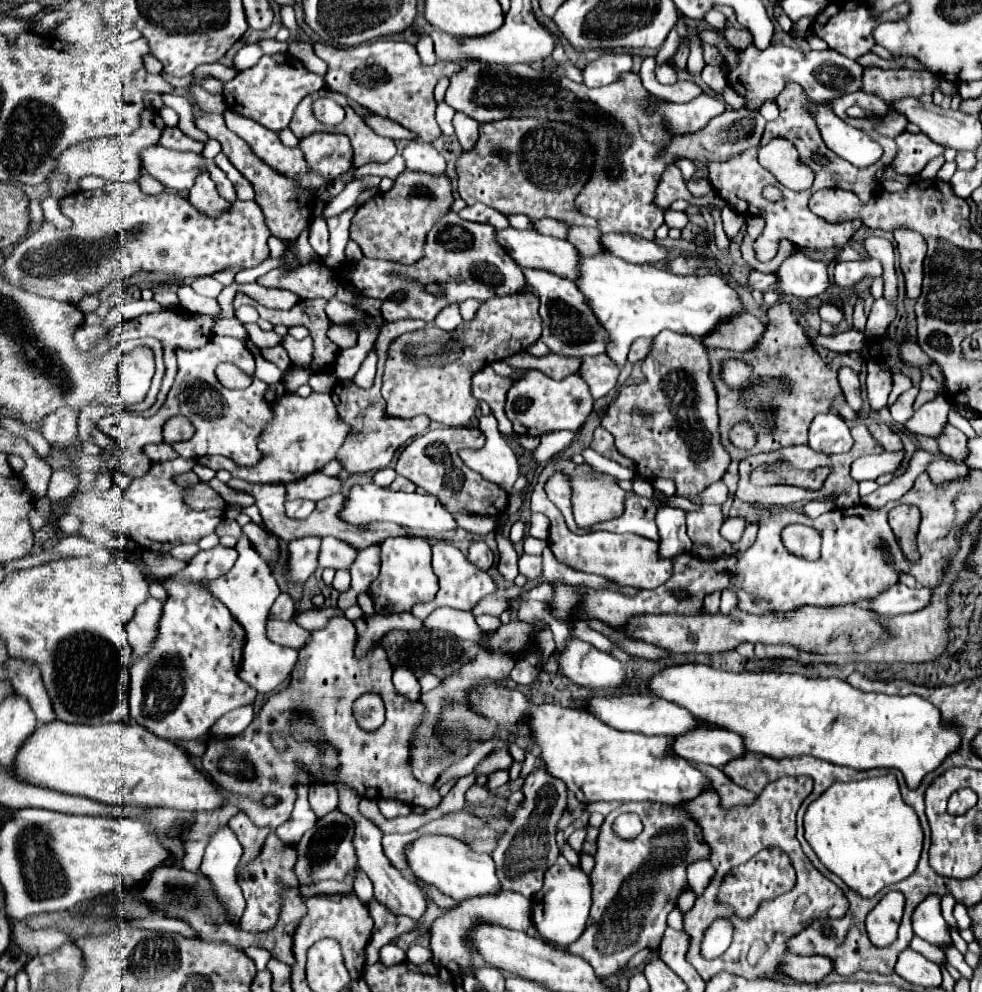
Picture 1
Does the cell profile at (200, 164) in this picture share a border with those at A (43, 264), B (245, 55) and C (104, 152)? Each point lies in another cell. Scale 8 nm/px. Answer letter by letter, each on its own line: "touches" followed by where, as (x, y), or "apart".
A: touches (175, 191)
B: apart
C: touches (141, 155)

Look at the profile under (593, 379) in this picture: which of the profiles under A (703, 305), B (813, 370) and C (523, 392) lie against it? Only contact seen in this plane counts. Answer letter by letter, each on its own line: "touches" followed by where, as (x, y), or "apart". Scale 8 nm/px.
A: touches (613, 361)
B: apart
C: touches (586, 384)

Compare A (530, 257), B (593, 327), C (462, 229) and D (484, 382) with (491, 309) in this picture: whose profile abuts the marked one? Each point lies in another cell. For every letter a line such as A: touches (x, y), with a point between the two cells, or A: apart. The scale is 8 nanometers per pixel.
A: apart
B: touches (537, 309)
C: touches (505, 295)
D: touches (471, 383)

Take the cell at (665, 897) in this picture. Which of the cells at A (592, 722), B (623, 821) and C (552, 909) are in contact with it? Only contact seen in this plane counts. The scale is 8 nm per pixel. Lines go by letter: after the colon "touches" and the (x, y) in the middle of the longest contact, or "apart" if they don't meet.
A: touches (652, 802)
B: touches (640, 820)
C: touches (589, 911)

